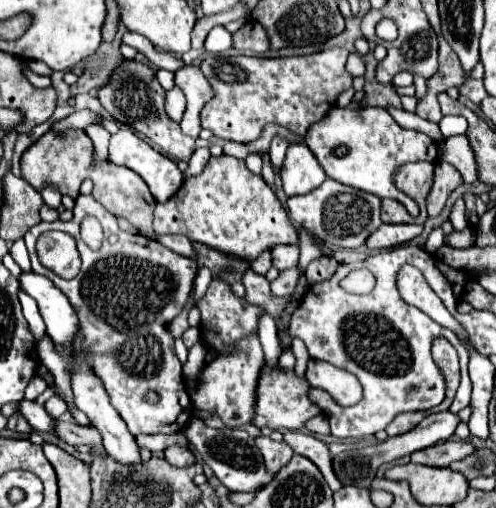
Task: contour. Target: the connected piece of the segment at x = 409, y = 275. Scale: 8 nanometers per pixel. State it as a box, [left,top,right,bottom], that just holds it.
[397,264,467,342]

